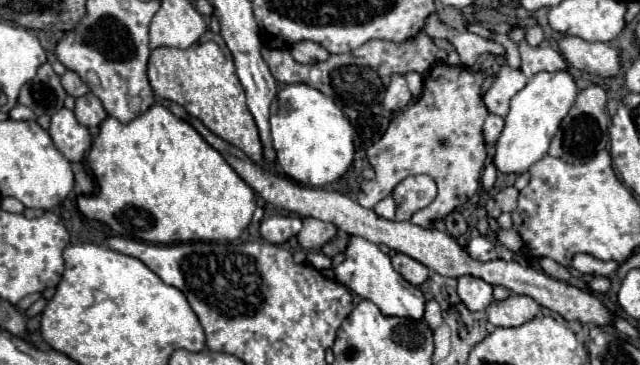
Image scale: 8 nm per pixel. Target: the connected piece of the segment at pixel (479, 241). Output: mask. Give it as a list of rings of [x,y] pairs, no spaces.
[[[477,235],[477,237],[473,237],[473,239],[469,241],[467,253],[469,253],[473,259],[477,259],[477,261],[497,259],[497,253],[495,253],[493,243],[491,243],[487,237],[483,237],[483,235]]]

